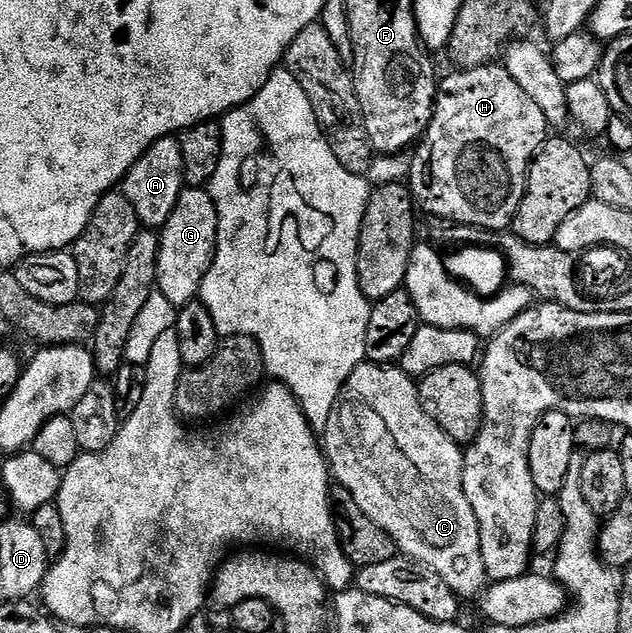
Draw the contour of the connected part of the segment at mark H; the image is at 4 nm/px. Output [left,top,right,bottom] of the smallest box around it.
[412,63,549,234]

